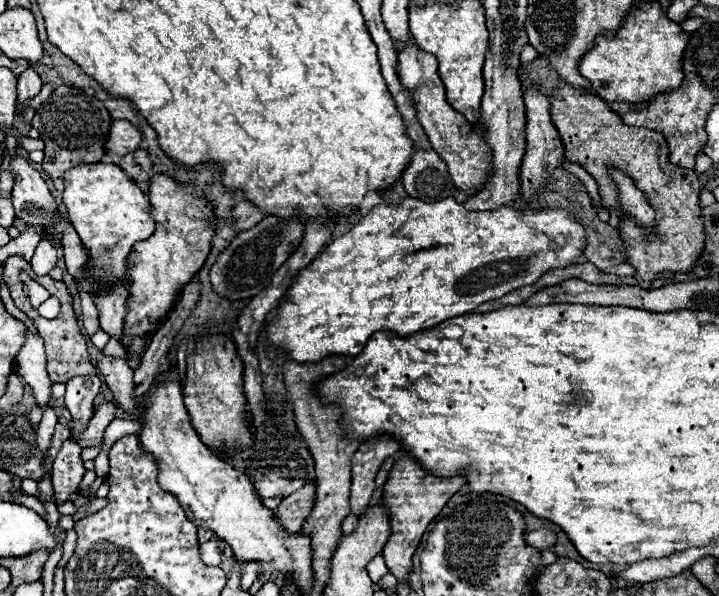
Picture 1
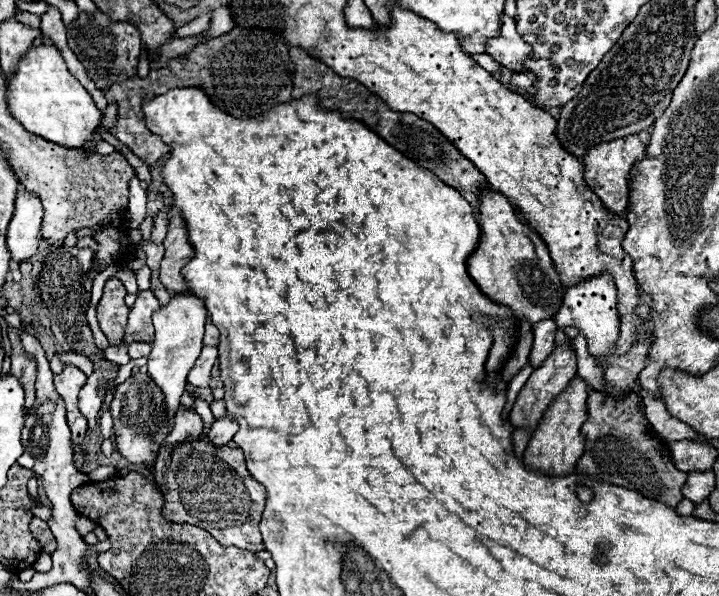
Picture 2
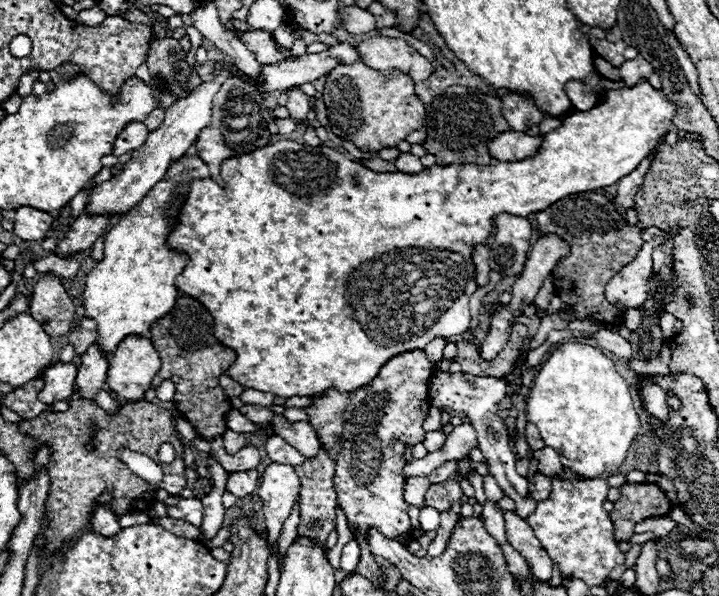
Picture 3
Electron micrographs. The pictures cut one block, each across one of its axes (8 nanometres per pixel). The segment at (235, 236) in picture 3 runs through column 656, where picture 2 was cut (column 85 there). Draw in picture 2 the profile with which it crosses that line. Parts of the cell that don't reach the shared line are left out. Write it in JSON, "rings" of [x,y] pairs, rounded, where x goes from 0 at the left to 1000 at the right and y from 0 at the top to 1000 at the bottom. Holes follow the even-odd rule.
{"rings":[[[75,74],[39,81],[39,87],[25,101],[22,124],[8,131],[8,164],[17,195],[22,195],[39,221],[95,248],[114,248],[131,225],[142,195],[128,161],[97,124],[83,84]]]}

